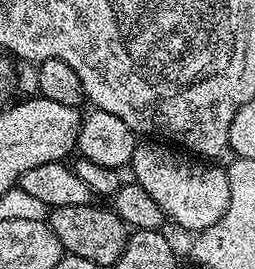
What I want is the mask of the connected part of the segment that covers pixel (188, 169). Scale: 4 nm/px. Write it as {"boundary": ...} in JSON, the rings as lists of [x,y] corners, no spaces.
{"boundary":[[[144,140],[132,154],[131,170],[131,177],[146,188],[146,196],[154,199],[165,219],[173,218],[184,230],[206,230],[227,212],[230,184],[223,165],[197,160],[160,140]]]}

